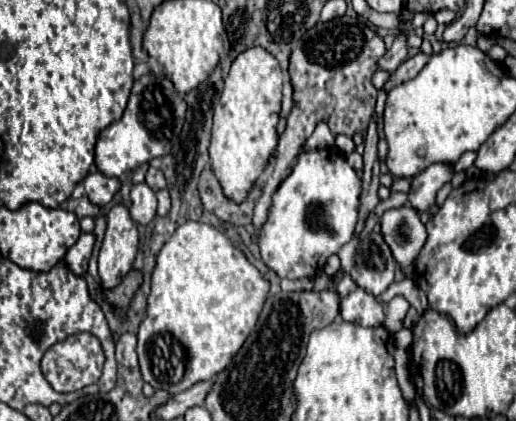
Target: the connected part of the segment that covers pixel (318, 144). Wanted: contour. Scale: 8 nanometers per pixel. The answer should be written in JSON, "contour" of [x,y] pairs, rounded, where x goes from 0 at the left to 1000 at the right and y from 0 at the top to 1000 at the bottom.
{"contour":[[[620,290],[609,309],[609,318],[593,335],[589,354],[603,359],[609,354],[628,354],[647,347],[647,318],[640,314],[640,304],[632,299],[632,290]]]}

